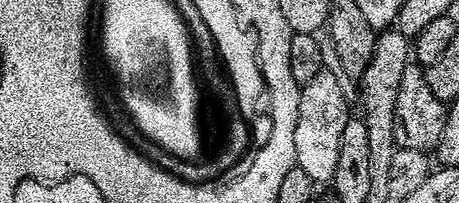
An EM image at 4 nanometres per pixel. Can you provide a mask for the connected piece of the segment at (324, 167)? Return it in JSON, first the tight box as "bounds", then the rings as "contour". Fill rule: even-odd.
{"bounds":[294,70,350,182],"contour":[[[321,70],[310,78],[300,89],[298,102],[298,122],[294,126],[294,154],[296,167],[306,170],[314,182],[330,182],[334,178],[334,169],[338,166],[338,146],[342,146],[342,130],[346,130],[346,122],[350,119],[350,102],[342,94],[342,86],[334,78],[334,74]]]}

